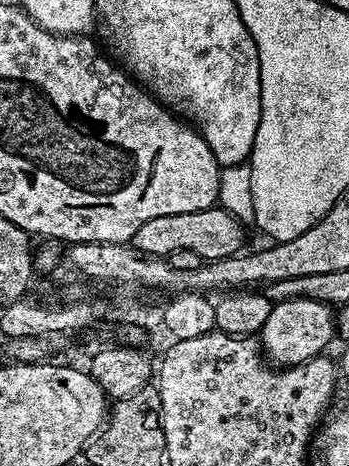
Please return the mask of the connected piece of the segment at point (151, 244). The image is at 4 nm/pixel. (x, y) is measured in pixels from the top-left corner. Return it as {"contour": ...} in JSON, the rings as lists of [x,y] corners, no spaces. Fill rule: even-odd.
{"contour":[[[220,206],[187,214],[163,214],[159,218],[143,222],[143,226],[139,226],[139,230],[133,235],[131,244],[147,256],[168,258],[175,250],[191,250],[192,253],[199,254],[203,262],[222,260],[242,251],[241,243],[245,240],[245,232],[237,220],[240,219],[234,213]]]}

